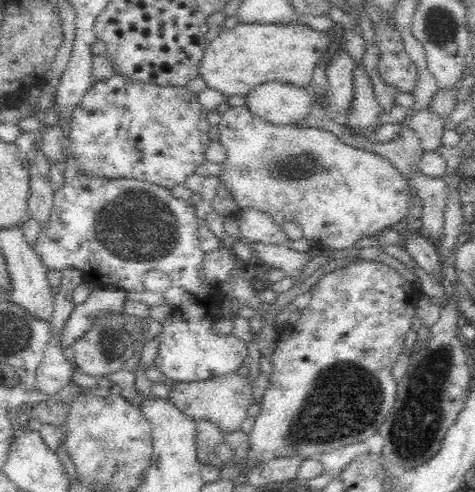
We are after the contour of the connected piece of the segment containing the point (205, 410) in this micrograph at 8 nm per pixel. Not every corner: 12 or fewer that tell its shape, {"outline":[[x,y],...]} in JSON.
{"outline":[[235,372],[175,382],[168,400],[196,422],[240,431],[253,404]]}

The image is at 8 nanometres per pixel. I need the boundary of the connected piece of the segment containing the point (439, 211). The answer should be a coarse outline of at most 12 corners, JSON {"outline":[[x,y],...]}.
{"outline":[[414,168],[411,178],[422,201],[419,232],[432,244],[444,239],[448,204],[446,174],[430,178]]}

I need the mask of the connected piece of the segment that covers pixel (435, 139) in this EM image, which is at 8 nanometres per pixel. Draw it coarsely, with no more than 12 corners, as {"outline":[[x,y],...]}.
{"outline":[[420,109],[411,127],[424,152],[438,151],[444,132],[443,118]]}

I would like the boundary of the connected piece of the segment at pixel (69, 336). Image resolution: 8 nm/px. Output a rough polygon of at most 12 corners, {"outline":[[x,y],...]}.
{"outline":[[94,289],[74,310],[61,335],[63,349],[105,312],[122,311],[125,289]]}

